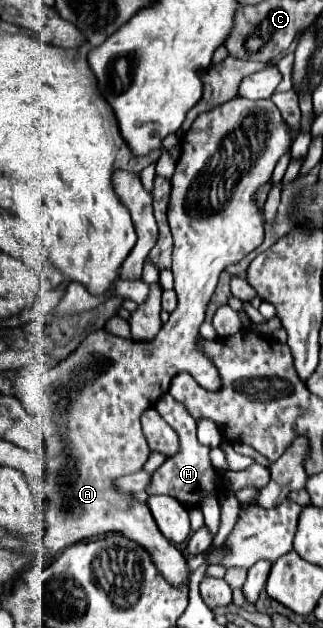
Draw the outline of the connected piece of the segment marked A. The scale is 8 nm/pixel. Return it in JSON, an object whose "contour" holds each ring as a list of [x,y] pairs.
{"contour":[[[235,97],[225,105],[217,105],[217,109],[201,113],[193,121],[187,135],[183,135],[181,157],[171,177],[171,201],[167,211],[169,227],[175,239],[173,277],[179,305],[171,313],[169,321],[161,327],[159,335],[153,341],[131,341],[115,337],[107,331],[95,331],[77,347],[77,351],[73,351],[65,361],[57,363],[41,377],[41,391],[45,393],[43,435],[47,435],[47,479],[41,481],[41,489],[33,495],[35,499],[39,493],[45,495],[45,501],[39,507],[45,511],[47,531],[41,539],[31,535],[23,537],[25,541],[41,543],[53,553],[61,553],[81,539],[119,533],[141,545],[149,557],[153,557],[153,565],[157,565],[159,573],[165,577],[165,581],[169,581],[169,585],[179,587],[189,583],[187,561],[183,559],[181,551],[157,529],[149,507],[125,499],[125,495],[115,491],[111,485],[117,477],[139,471],[147,461],[151,451],[139,427],[139,417],[147,407],[153,407],[155,401],[169,391],[171,379],[181,371],[193,375],[197,381],[205,379],[205,353],[199,347],[199,327],[205,321],[207,303],[216,289],[219,273],[227,265],[241,261],[247,253],[263,243],[263,217],[253,203],[253,195],[257,187],[271,177],[279,157],[291,149],[289,131],[277,107],[271,107],[267,119],[273,121],[263,121],[263,101]]]}

